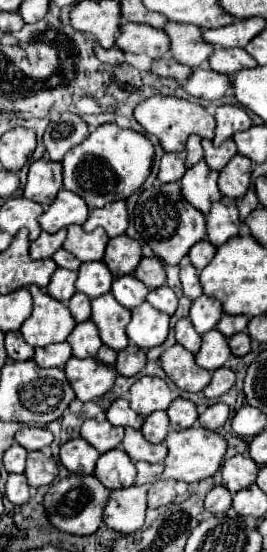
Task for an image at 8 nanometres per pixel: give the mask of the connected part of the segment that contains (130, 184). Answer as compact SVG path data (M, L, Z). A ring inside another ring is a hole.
M104 123L62 159L64 187L78 193L90 209L98 209L106 203L128 199L134 191L138 191L150 175L152 159L154 145L148 137L132 129L122 129L116 123Z

